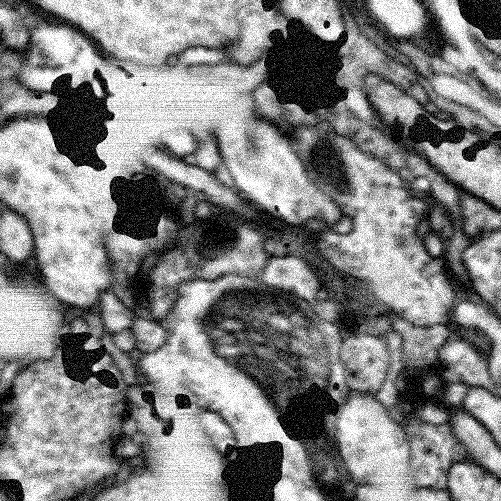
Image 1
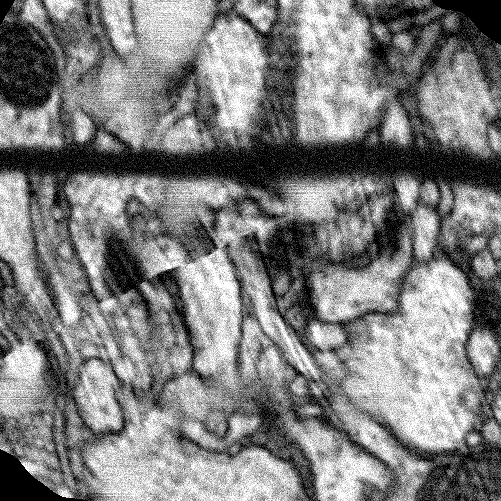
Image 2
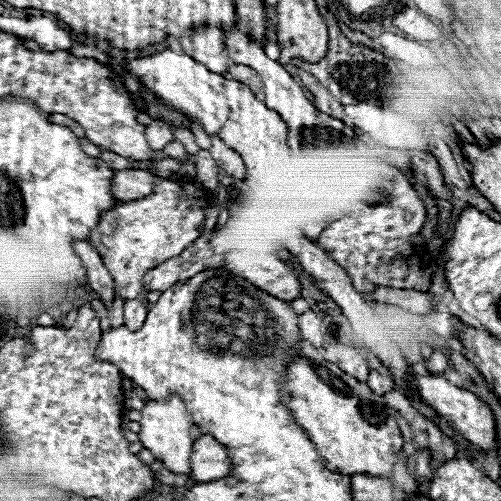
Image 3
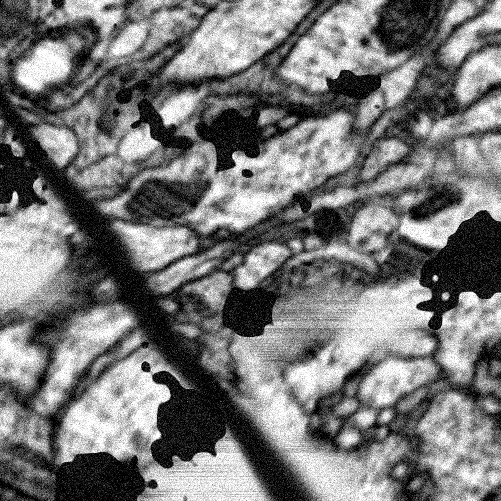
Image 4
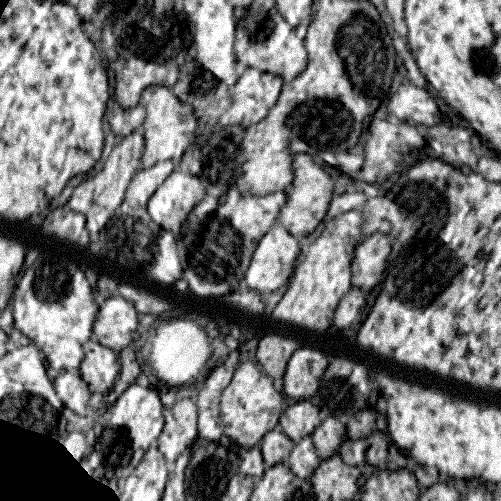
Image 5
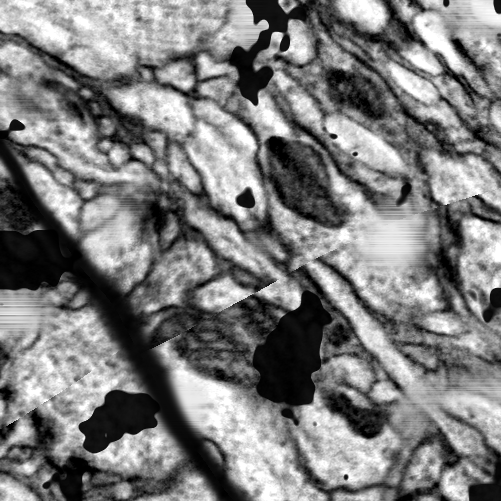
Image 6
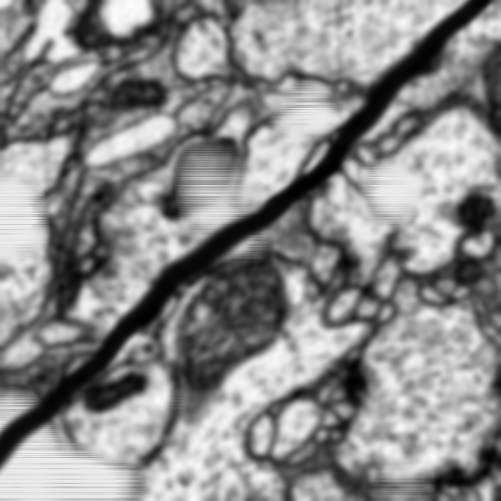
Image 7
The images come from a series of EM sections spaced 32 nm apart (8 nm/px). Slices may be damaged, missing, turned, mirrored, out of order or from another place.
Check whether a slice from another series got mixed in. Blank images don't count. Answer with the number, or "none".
5

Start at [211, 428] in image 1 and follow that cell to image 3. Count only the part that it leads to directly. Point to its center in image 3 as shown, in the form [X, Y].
[211, 463]

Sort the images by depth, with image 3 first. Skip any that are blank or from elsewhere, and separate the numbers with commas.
3, 6, 7, 4, 2, 1

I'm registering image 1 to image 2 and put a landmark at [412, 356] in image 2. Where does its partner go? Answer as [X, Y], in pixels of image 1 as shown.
[69, 199]

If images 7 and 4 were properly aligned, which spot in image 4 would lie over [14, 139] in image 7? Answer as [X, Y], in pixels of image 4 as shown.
[203, 15]

